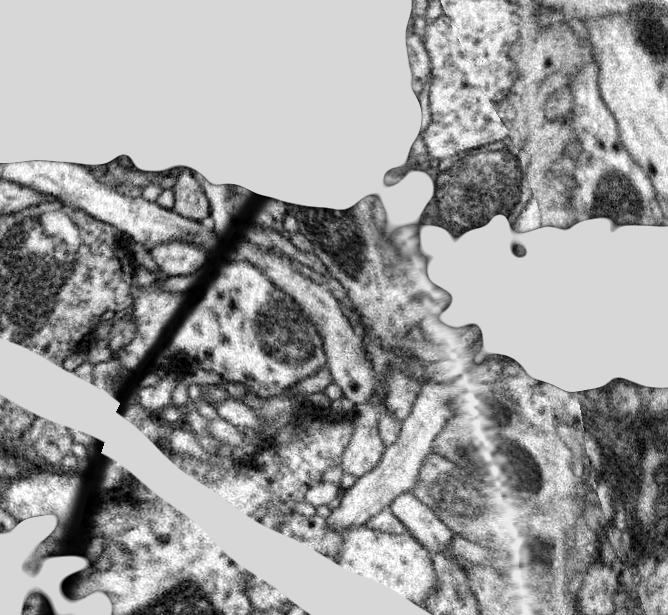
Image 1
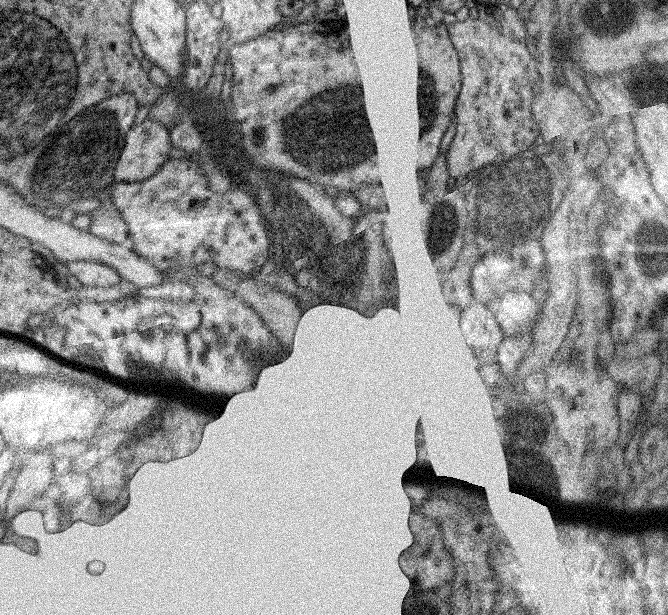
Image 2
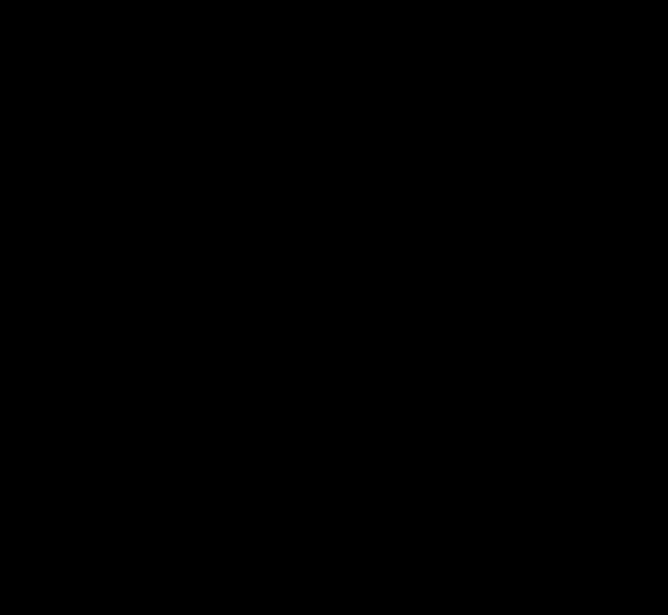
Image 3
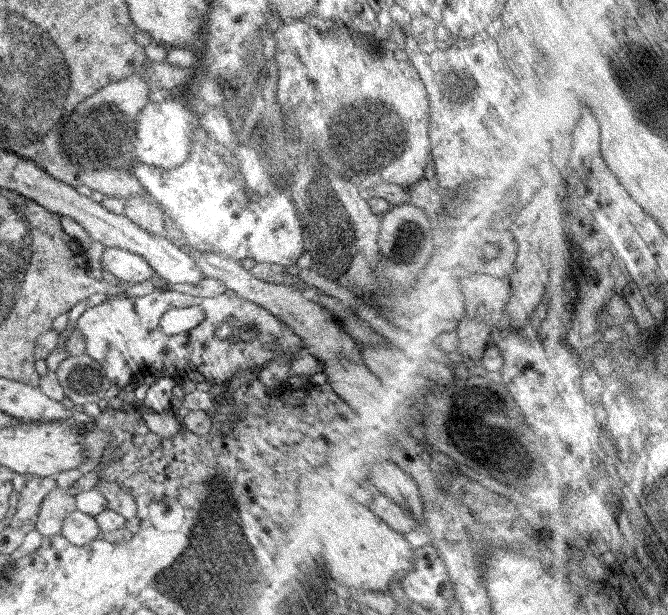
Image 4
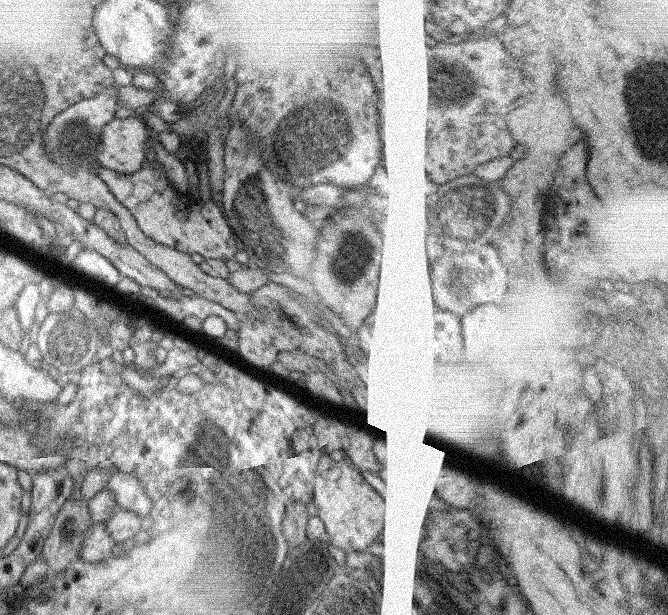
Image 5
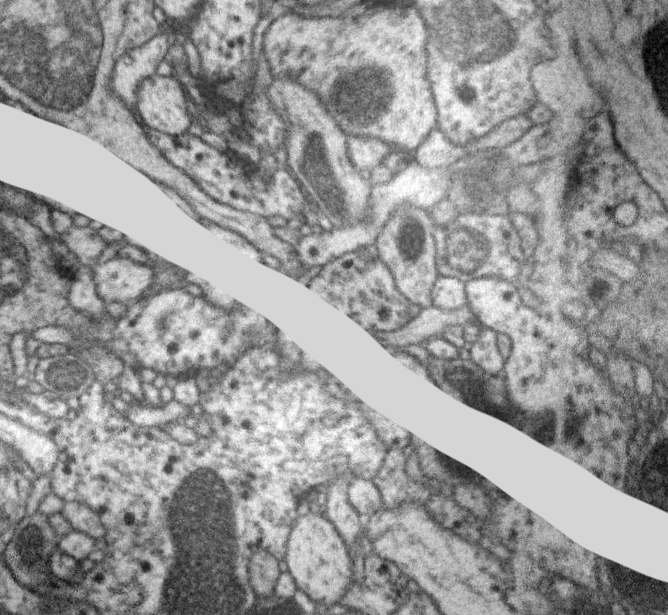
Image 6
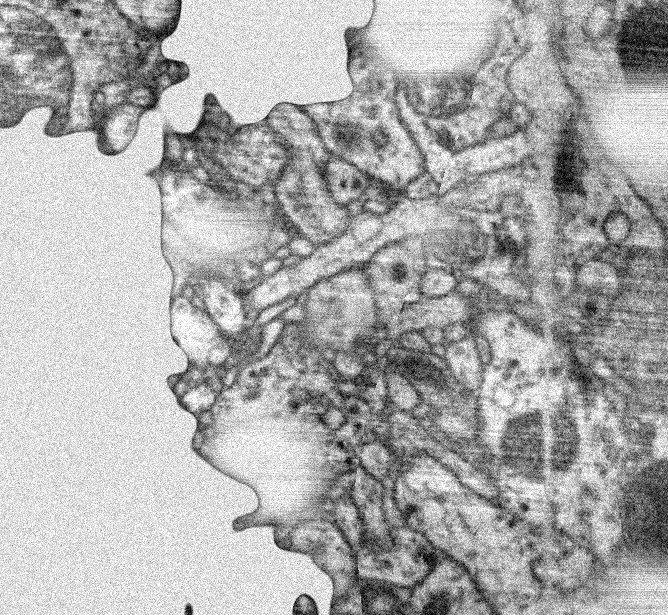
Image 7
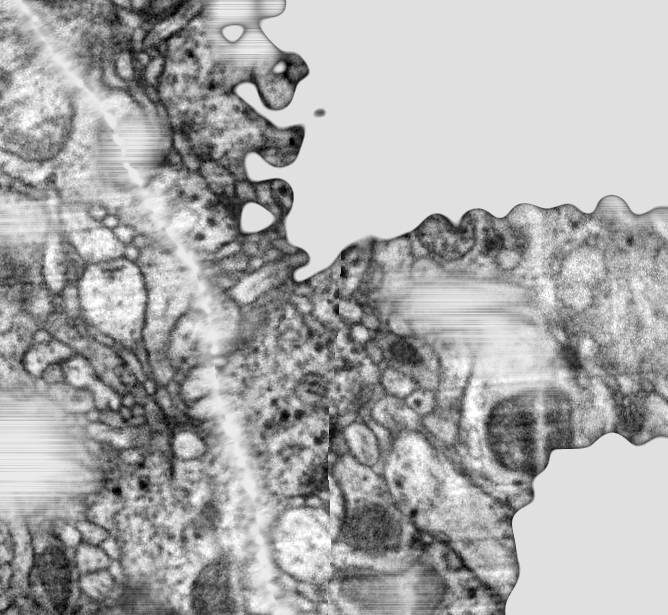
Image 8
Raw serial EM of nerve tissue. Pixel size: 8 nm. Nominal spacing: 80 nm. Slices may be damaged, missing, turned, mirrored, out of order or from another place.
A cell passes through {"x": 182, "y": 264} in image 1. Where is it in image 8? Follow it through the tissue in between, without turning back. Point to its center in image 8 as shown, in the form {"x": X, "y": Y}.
{"x": 112, "y": 296}

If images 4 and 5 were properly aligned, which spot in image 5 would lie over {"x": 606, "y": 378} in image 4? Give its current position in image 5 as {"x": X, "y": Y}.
{"x": 606, "y": 370}

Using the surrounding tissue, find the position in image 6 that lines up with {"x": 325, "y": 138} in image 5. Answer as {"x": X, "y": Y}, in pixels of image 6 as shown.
{"x": 379, "y": 90}

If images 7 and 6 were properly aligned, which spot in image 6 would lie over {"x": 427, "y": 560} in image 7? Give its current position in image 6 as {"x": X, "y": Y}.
{"x": 395, "y": 588}

